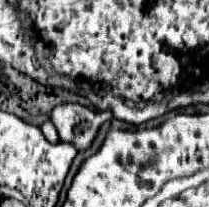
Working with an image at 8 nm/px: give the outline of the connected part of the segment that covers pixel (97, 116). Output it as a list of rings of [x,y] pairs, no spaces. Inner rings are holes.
[[[58,105],[50,115],[60,141],[72,143],[78,151],[90,149],[100,125],[108,119],[110,113],[96,113],[90,107],[82,105]]]

